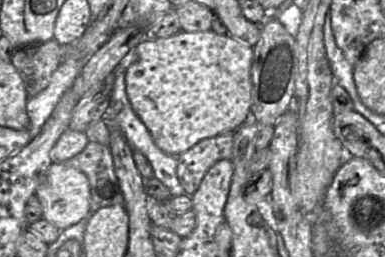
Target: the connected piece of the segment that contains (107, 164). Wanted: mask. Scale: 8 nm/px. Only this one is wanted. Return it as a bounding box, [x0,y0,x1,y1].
[61,141,124,213]

